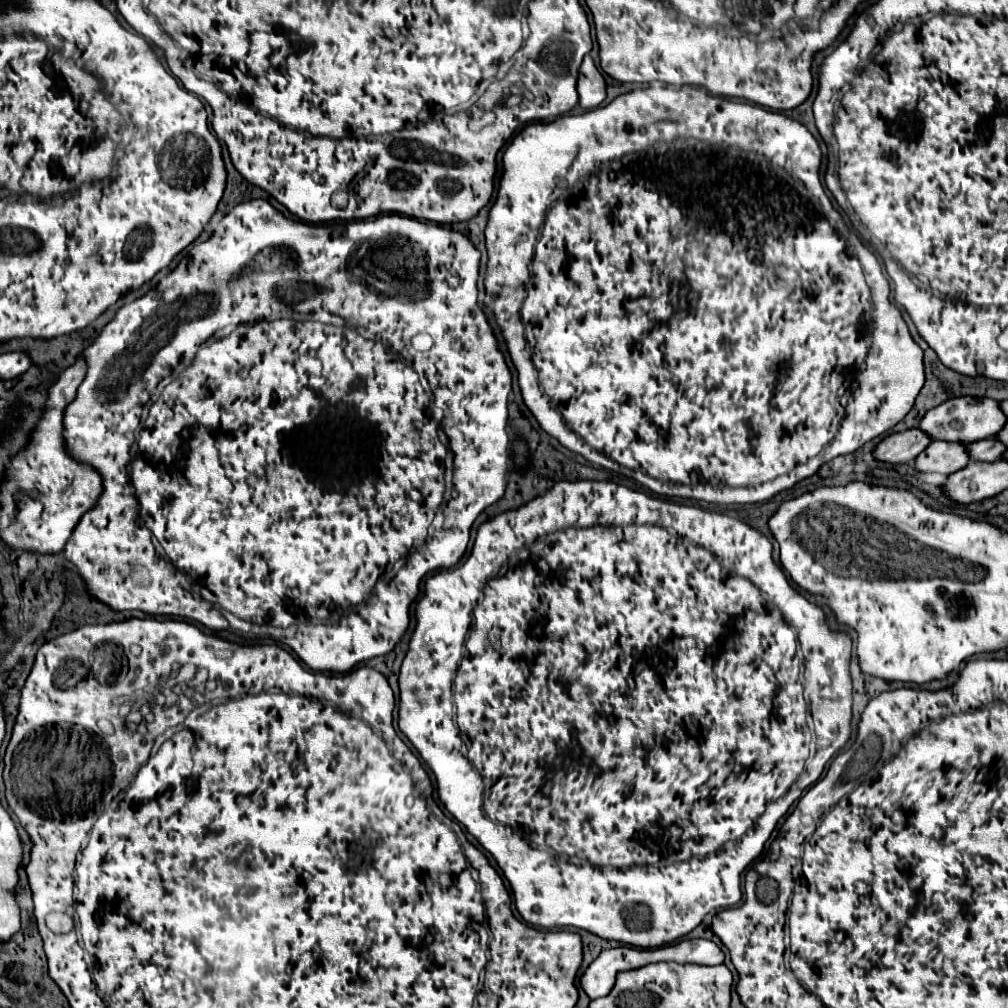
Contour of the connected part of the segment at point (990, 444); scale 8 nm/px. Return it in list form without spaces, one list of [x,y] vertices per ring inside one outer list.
[[[994,438],[970,442],[966,446],[966,452],[968,452],[970,460],[978,460],[978,462],[996,462],[996,460],[1000,460],[1000,454],[1004,450],[1006,450],[1004,444],[998,444]]]

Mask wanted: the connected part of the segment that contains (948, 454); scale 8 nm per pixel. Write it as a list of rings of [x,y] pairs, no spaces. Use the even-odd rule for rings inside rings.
[[[930,442],[924,452],[920,452],[914,460],[916,472],[938,472],[952,474],[964,468],[968,456],[964,456],[964,446],[952,446],[952,442]]]

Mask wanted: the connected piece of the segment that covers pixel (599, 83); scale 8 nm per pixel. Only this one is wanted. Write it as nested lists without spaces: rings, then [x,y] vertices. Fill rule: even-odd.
[[[586,56],[582,66],[580,66],[580,76],[578,76],[578,104],[584,110],[592,110],[600,106],[600,102],[606,98],[606,82],[604,76],[598,72],[594,66],[592,58]]]

